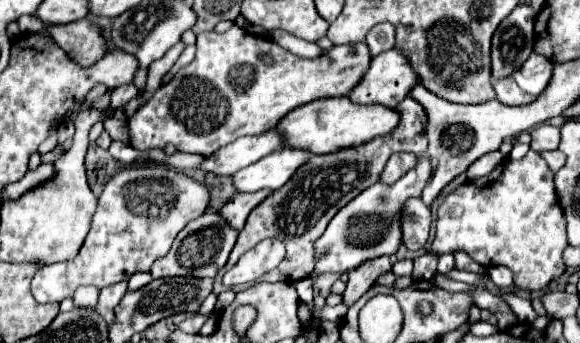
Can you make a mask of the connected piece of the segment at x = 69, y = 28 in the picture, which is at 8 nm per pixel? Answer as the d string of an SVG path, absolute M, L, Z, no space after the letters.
M87 20L61 24L57 28L49 28L49 32L59 48L63 48L67 56L71 56L83 68L95 64L105 54L105 40L99 28Z

